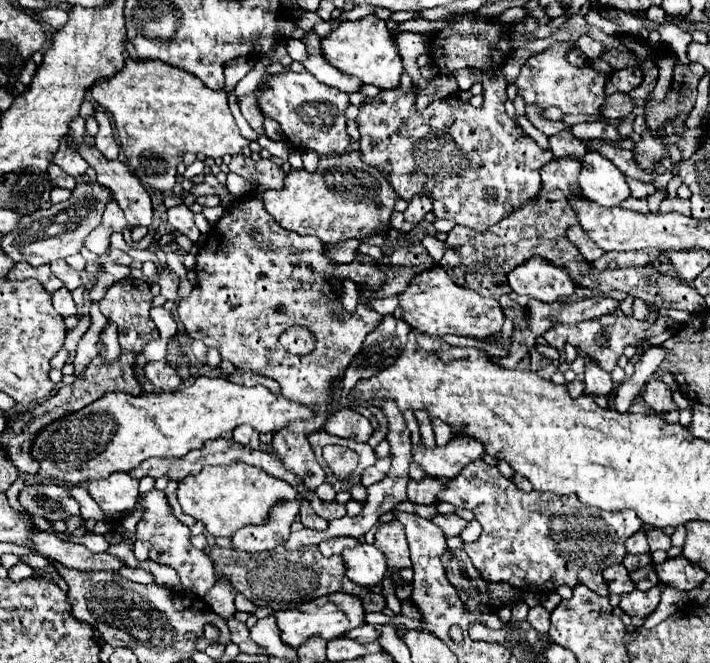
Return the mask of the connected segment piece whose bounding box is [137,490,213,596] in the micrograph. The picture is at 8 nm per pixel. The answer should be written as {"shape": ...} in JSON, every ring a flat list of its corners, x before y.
{"shape":[[151,490,147,494,141,494,139,496,139,506,145,506,145,516,137,524,137,540,147,540,147,542,153,544,153,550,149,552,149,558,159,562,159,564,175,568,179,572,179,576,181,576,183,588,187,592,195,592,195,594,201,596,201,574,213,574,213,564,205,554,201,554,201,550,191,546,189,528,183,526,171,514,167,498,165,498,165,494,161,490]]}

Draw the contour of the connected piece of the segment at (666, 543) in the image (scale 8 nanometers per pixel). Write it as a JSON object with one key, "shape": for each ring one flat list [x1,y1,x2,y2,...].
{"shape":[[645,528,645,534,647,534,647,542,649,542,651,550,669,550,671,538,667,534,663,534,663,530,659,530,659,528,647,530]]}

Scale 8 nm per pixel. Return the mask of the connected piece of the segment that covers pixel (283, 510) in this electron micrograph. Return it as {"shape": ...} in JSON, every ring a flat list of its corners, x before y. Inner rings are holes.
{"shape":[[299,500,285,502,271,510,271,518,263,526,245,526,231,536,231,548,247,554,273,550,285,544,291,534,291,524,299,512]]}

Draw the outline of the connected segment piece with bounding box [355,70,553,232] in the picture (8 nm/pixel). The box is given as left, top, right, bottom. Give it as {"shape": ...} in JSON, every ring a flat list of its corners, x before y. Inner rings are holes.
{"shape":[[501,70,483,72,483,106,473,108,459,100,457,94,431,102,423,112,415,110,417,84,407,72,401,76,401,86,395,90,381,90,375,98,365,98,355,118,361,140,359,150,363,162,375,166,387,174,387,182,399,198,411,202,415,194,423,194,433,202,433,214,437,218,453,220,455,224,467,226,477,232,485,232,489,226,501,222,513,214,519,206,537,198,541,190,541,168,553,160,551,150,543,150,531,136,525,136,517,124,505,112,505,74]]}

